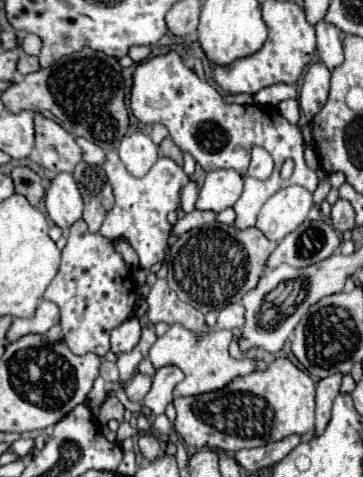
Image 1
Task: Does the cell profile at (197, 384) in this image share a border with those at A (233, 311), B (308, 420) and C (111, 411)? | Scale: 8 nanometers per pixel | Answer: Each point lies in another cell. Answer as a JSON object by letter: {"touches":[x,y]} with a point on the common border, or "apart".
{"A":{"touches":[223,328]},"B":{"touches":[217,388]},"C":"apart"}

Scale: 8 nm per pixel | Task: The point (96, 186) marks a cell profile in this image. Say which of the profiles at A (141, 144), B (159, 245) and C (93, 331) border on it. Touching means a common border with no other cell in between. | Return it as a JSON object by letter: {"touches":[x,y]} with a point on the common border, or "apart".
{"A":"apart","B":{"touches":[112,194]},"C":{"touches":[87,227]}}

